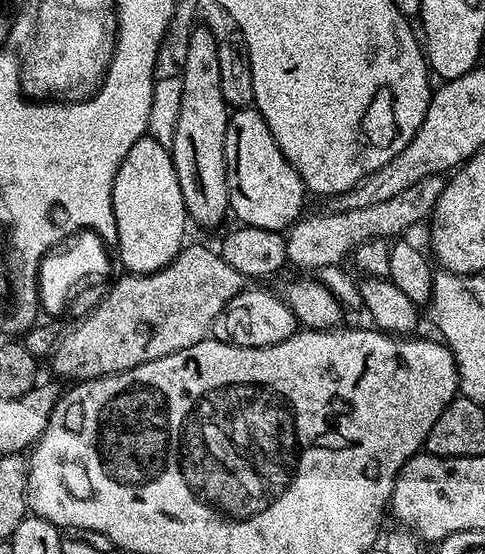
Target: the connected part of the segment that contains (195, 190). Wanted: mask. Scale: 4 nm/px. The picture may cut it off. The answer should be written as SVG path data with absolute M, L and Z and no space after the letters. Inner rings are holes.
M196 26L189 36L189 56L182 75L182 110L178 110L178 126L170 146L178 186L182 186L184 208L194 225L212 228L229 215L228 179L224 161L224 143L230 109L222 98L222 82L218 82L218 36L211 27Z

